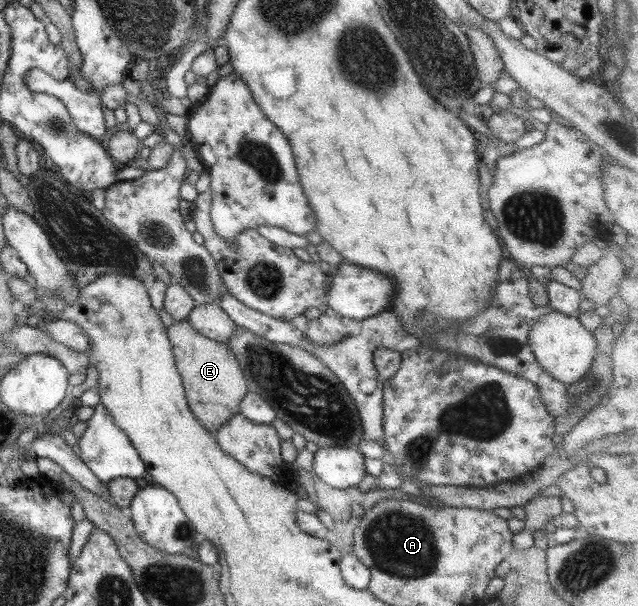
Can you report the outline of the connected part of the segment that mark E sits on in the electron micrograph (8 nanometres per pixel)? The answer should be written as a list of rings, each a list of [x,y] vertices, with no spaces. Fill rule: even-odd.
[[[186,318],[174,321],[166,328],[166,335],[172,346],[174,363],[189,410],[195,420],[213,434],[232,416],[240,414],[239,403],[248,391],[243,371],[225,343],[212,341],[195,332]]]

